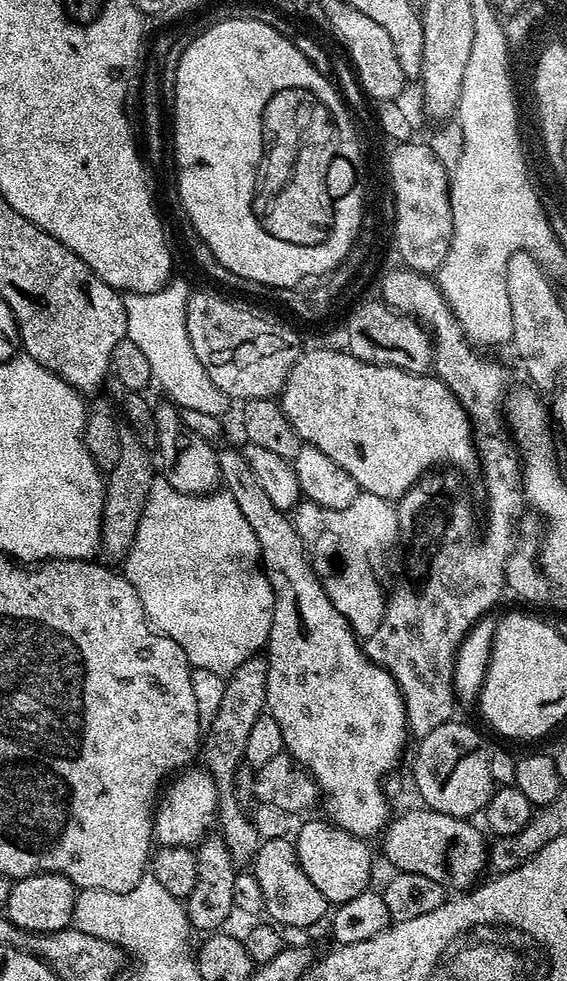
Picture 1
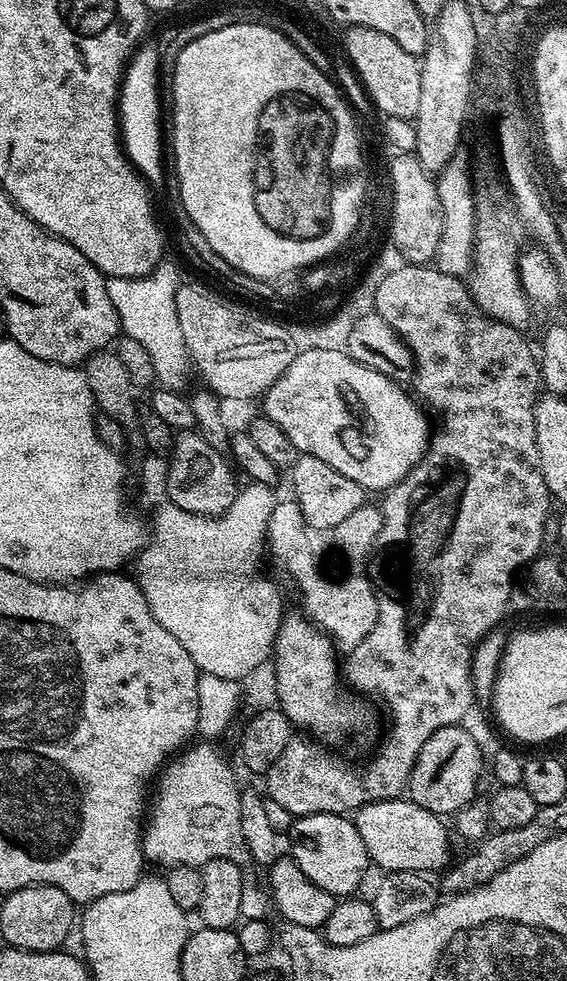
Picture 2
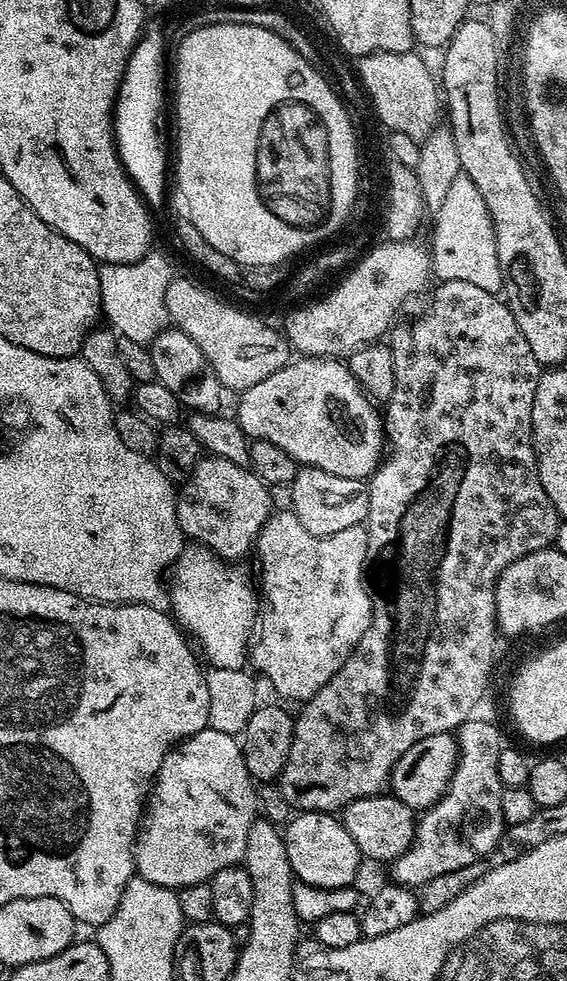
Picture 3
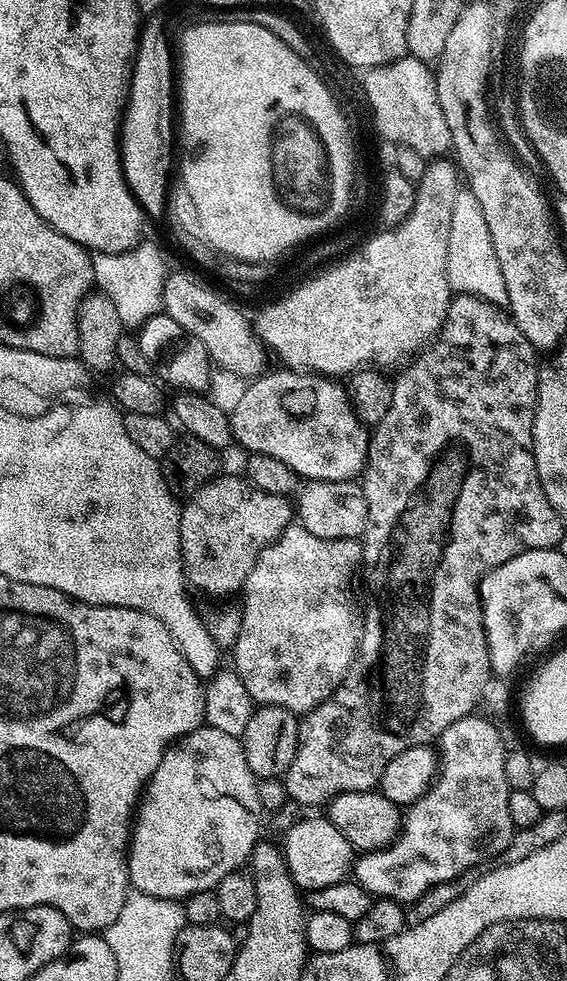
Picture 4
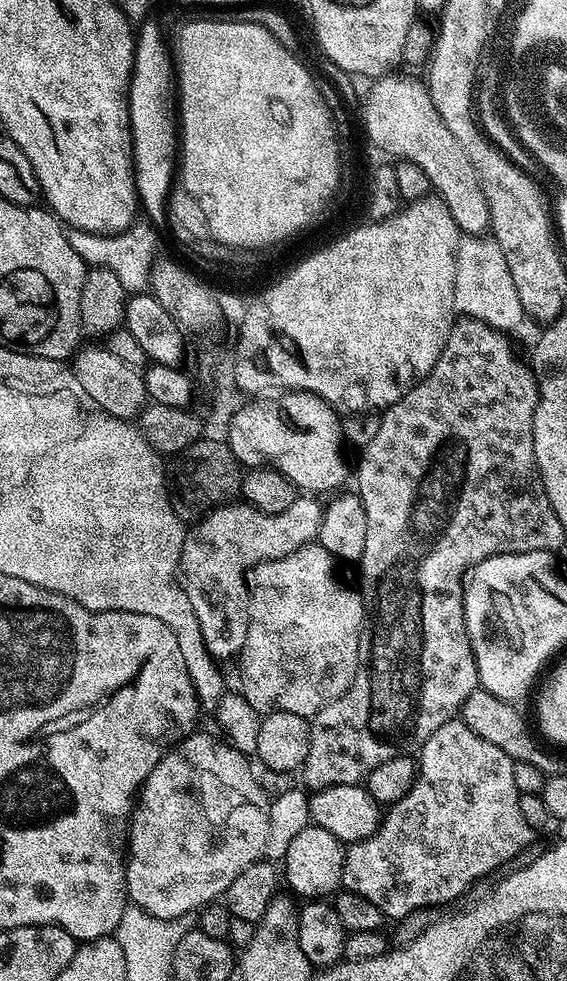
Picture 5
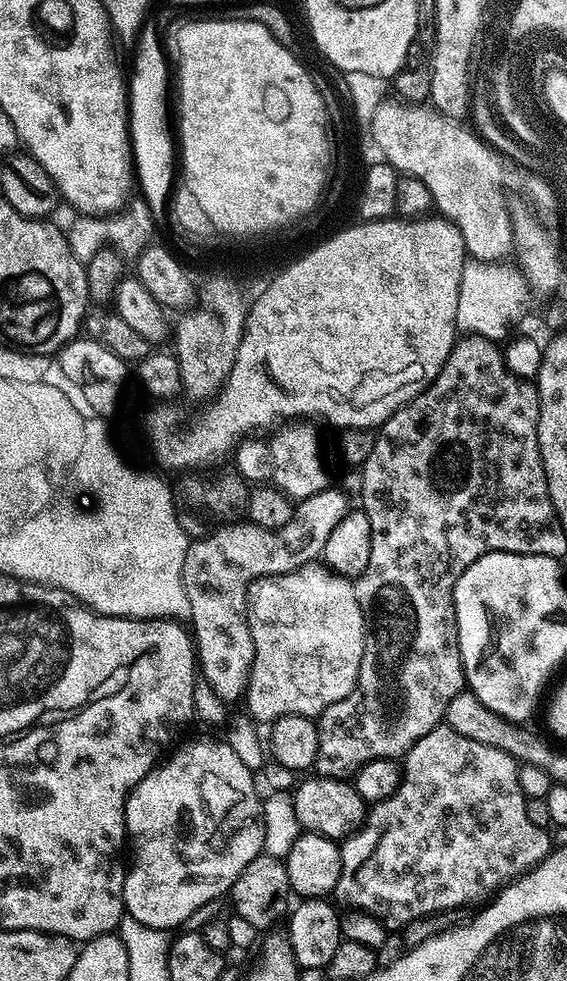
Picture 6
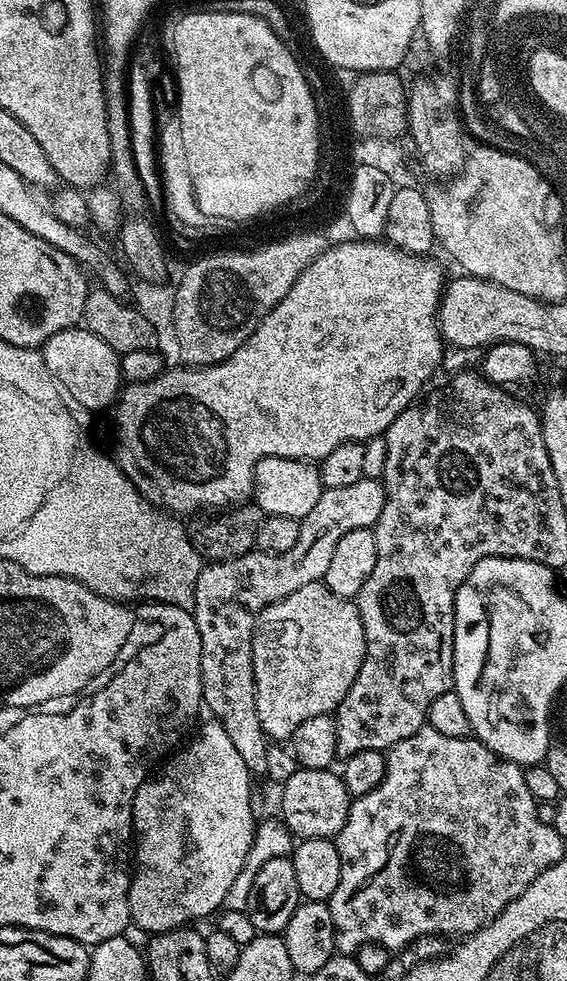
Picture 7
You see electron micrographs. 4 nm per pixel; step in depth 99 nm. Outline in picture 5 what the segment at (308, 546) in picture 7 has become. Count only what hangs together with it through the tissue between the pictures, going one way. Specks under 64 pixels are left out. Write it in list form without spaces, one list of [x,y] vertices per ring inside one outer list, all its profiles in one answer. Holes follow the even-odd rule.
[[[312,494],[297,495],[294,506],[282,510],[282,514],[262,514],[257,508],[243,502],[229,502],[213,508],[207,516],[191,525],[184,538],[184,549],[180,555],[178,579],[202,630],[202,642],[210,650],[213,660],[223,662],[239,657],[244,651],[248,633],[248,573],[254,566],[264,564],[267,560],[281,560],[303,544],[313,543],[319,537],[320,523],[324,518],[324,508],[317,497]]]

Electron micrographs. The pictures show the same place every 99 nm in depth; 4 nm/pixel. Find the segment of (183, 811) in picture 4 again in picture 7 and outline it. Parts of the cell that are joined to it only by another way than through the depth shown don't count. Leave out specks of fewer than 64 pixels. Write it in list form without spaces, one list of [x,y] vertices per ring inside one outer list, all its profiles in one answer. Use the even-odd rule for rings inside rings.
[[[208,722],[200,737],[189,748],[183,748],[167,761],[169,764],[164,769],[161,767],[142,782],[132,803],[135,868],[131,873],[128,901],[131,923],[147,934],[183,928],[196,922],[192,920],[215,913],[246,862],[258,823],[258,816],[252,813],[254,777],[246,762],[242,762],[238,749],[231,744],[226,730],[218,723]]]

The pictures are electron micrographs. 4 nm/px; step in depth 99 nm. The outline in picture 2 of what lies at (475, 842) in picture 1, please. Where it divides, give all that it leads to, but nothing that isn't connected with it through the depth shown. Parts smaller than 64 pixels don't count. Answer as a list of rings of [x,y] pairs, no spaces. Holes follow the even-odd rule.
[[[375,800],[372,804],[363,804],[354,813],[354,823],[358,834],[362,834],[369,861],[384,872],[414,870],[440,874],[453,863],[452,840],[445,821],[413,800]]]

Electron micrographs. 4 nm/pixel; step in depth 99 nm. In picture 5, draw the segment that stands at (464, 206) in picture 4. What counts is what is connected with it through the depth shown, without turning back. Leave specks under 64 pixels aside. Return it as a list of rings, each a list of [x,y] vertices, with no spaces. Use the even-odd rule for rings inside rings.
[[[466,236],[461,239],[455,260],[454,304],[459,315],[467,319],[486,322],[491,328],[501,332],[512,330],[525,321],[524,307],[521,298],[518,297],[518,290],[515,289],[514,278],[511,277],[506,258],[493,241],[480,236]]]

